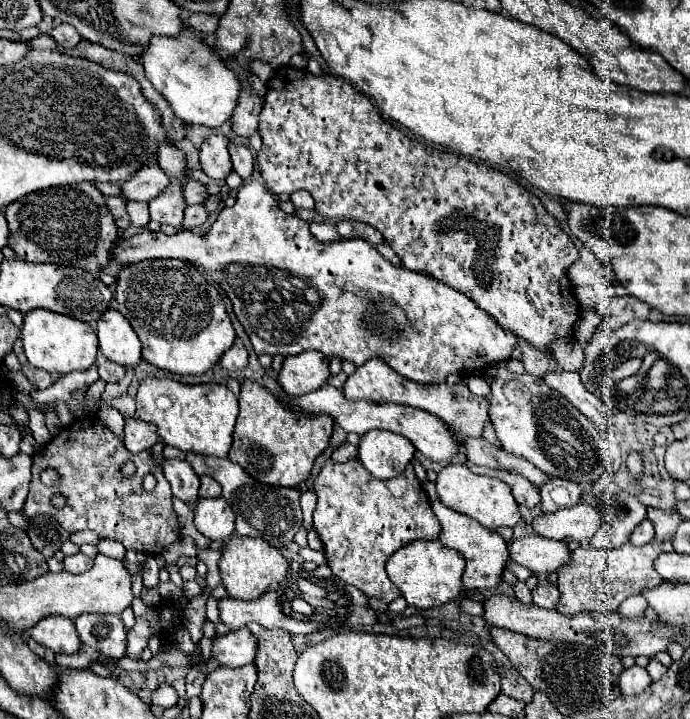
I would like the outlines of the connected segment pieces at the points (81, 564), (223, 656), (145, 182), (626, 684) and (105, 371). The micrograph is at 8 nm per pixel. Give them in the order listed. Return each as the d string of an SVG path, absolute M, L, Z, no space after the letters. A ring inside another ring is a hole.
M74 554L74 556L66 556L64 558L64 570L66 572L74 572L74 574L82 574L82 572L86 572L86 570L90 570L92 568L92 558L88 558L88 556L84 556L84 554Z
M238 628L224 636L216 636L212 644L212 660L220 666L244 666L252 664L256 656L256 638L248 632L248 628Z
M150 164L122 184L122 194L126 200L150 202L154 196L164 192L164 188L168 188L166 172L160 168L160 164Z
M636 664L632 668L626 668L620 674L620 690L622 690L622 694L640 694L644 688L648 688L650 682L652 680L650 680L646 668L636 666Z
M104 360L104 362L98 364L98 372L100 372L100 380L104 380L104 382L116 382L116 380L124 378L126 368L120 366L120 364L114 364L110 360Z

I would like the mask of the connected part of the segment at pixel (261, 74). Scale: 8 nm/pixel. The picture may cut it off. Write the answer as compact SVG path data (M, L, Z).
M256 60L256 64L252 64L252 74L256 74L262 82L268 82L272 78L274 70L272 70L270 64L264 64L262 60Z

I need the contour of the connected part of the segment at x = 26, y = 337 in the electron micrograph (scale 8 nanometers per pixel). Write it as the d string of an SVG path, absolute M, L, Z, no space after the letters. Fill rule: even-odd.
M32 310L24 316L22 344L26 358L34 368L60 376L74 370L88 370L96 362L98 352L98 338L90 324L70 316L54 314L50 310Z

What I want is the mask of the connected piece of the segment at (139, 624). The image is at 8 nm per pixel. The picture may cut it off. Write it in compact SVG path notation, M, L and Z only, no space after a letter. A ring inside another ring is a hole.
M136 620L136 626L128 632L128 656L132 658L140 658L142 650L148 646L148 636L152 636L154 632L148 628L148 624L144 620Z

